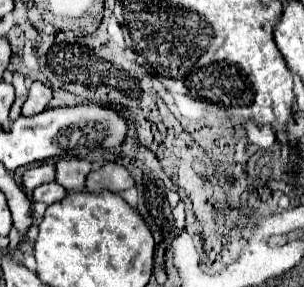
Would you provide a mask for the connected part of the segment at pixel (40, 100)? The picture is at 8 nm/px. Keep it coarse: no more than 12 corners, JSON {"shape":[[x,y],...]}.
{"shape":[[34,81],[22,115],[42,113],[52,99],[52,89]]}

